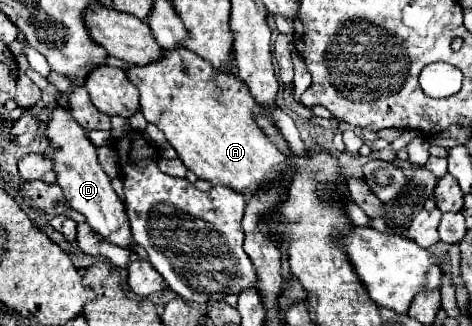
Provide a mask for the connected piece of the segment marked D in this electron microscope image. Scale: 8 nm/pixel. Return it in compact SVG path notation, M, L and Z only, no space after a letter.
M56 105L54 111L50 113L50 121L46 125L46 139L50 141L50 147L54 149L52 161L54 161L54 171L56 171L56 183L64 191L68 205L74 211L82 213L86 217L86 223L98 235L102 235L104 241L134 251L136 243L132 239L124 201L112 189L110 177L104 173L102 165L96 159L96 147L88 139L86 129L80 123L76 123L76 119L70 115L68 105Z

